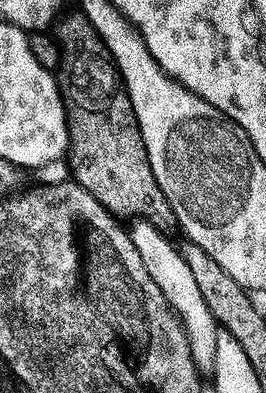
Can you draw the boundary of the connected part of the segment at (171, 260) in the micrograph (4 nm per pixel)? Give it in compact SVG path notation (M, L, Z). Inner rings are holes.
M146 219L135 220L131 224L130 238L134 249L138 249L138 257L142 257L142 265L146 269L151 286L158 292L159 298L165 299L172 306L175 318L184 327L186 341L190 345L190 353L194 358L196 370L202 375L210 375L214 361L217 360L217 345L220 331L214 313L210 313L210 305L202 298L198 284L194 281L194 272L190 265L182 261L179 246L167 239L165 232Z

